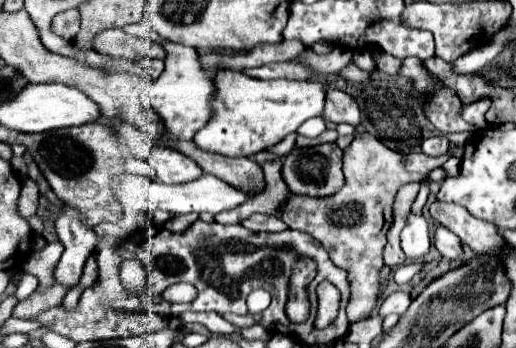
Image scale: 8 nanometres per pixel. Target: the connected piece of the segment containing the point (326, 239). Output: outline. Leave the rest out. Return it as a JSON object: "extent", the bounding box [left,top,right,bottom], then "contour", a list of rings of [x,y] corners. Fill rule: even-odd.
{"extent":[279,133,451,323],"contour":[[[355,133],[355,139],[345,149],[345,159],[349,159],[349,177],[345,179],[343,189],[323,199],[289,193],[281,205],[279,219],[289,229],[297,229],[315,237],[327,249],[331,261],[347,273],[351,285],[347,303],[349,323],[369,317],[383,295],[381,253],[385,247],[385,235],[393,223],[391,203],[397,189],[405,183],[427,179],[427,175],[441,167],[449,157],[451,151],[447,151],[443,157],[427,157],[425,153],[403,155],[385,147],[371,133]]]}

